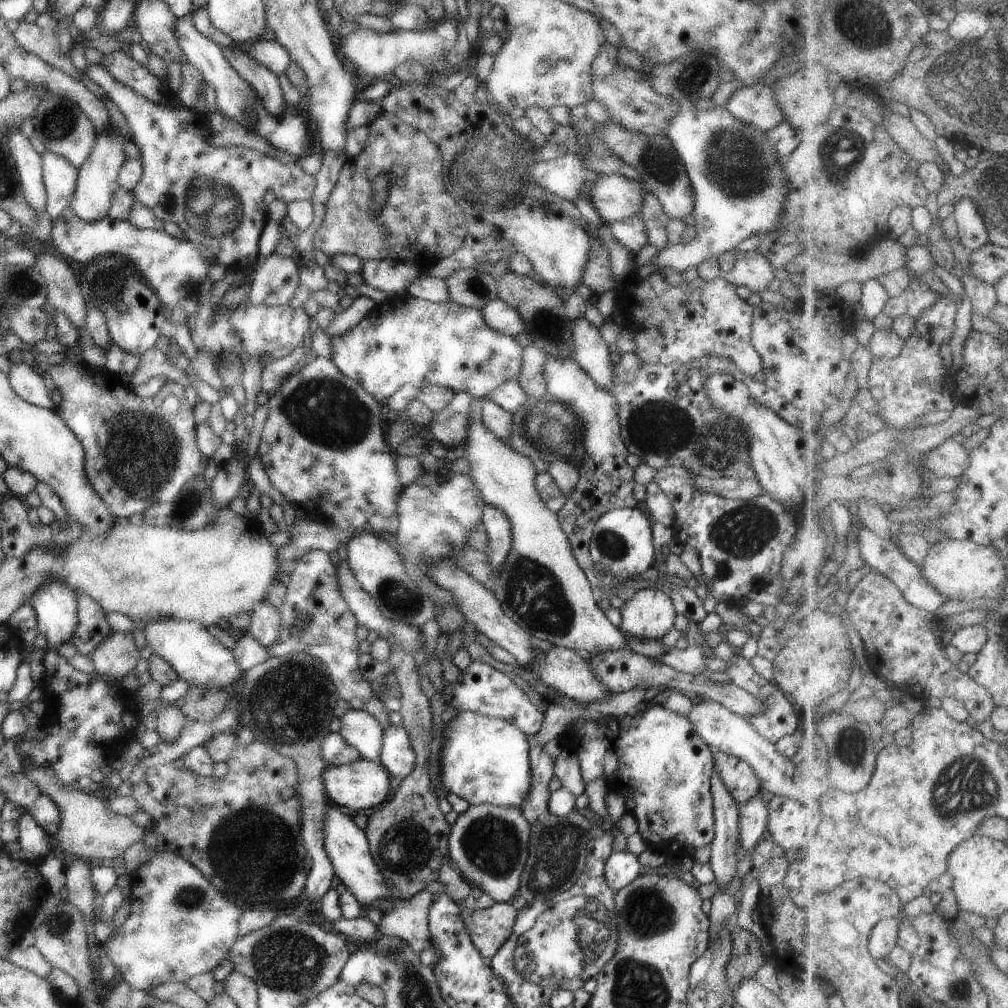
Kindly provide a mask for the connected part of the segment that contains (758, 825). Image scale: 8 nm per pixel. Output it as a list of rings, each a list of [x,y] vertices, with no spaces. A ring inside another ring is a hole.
[[[761,791],[747,802],[739,804],[739,842],[743,846],[744,854],[752,850],[753,846],[767,833],[768,811],[764,797],[770,800],[770,796]]]

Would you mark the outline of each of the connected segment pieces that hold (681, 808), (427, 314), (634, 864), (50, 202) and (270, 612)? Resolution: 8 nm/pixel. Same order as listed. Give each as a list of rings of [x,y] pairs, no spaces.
[[[649,704],[637,713],[626,713],[622,716],[610,716],[602,719],[599,723],[596,721],[576,721],[573,726],[570,725],[569,732],[566,732],[564,744],[573,749],[576,758],[579,760],[579,767],[583,776],[583,781],[587,785],[596,778],[607,778],[608,790],[614,794],[622,794],[625,798],[625,813],[631,814],[638,825],[637,832],[642,836],[646,846],[650,850],[658,851],[658,854],[665,854],[667,857],[691,857],[695,850],[706,844],[710,844],[715,837],[713,798],[711,795],[711,776],[713,773],[713,756],[711,748],[700,738],[692,723],[684,716],[665,709],[662,705]]]
[[[404,296],[402,302],[398,302],[398,304],[390,310],[390,313],[384,308],[384,310],[380,310],[380,313],[376,318],[374,318],[374,314],[369,314],[344,334],[331,339],[330,359],[332,359],[336,368],[338,368],[344,376],[357,382],[366,390],[366,392],[368,392],[368,394],[371,394],[371,396],[374,397],[374,400],[385,405],[385,401],[388,400],[389,396],[392,396],[392,394],[394,394],[402,385],[414,385],[419,389],[426,385],[438,385],[439,387],[451,388],[456,393],[468,391],[468,394],[475,396],[476,399],[480,397],[486,398],[491,390],[494,390],[494,388],[500,386],[503,382],[517,381],[519,379],[523,350],[524,348],[520,346],[515,337],[502,334],[497,330],[494,330],[491,326],[488,326],[482,316],[481,309],[465,307],[464,305],[452,302],[449,298],[444,302],[433,303],[423,301],[422,299],[415,299],[410,296]]]
[[[630,851],[613,852],[603,868],[606,884],[613,891],[629,885],[643,872],[644,867],[638,862],[637,856]]]
[[[42,153],[42,174],[47,194],[46,212],[56,222],[68,208],[77,182],[77,168],[63,156]]]
[[[264,600],[250,615],[248,633],[264,646],[271,647],[279,639],[279,632],[282,630],[279,609],[268,600]]]

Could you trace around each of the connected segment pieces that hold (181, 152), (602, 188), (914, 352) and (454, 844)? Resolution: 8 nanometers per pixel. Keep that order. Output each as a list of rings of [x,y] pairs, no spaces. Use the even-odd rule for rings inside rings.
[[[91,60],[86,65],[85,75],[94,84],[98,84],[106,96],[118,106],[126,118],[130,129],[130,139],[140,151],[139,161],[142,163],[143,173],[138,184],[131,190],[135,200],[151,208],[156,218],[178,224],[182,230],[182,236],[189,241],[196,245],[212,246],[212,250],[216,248],[214,254],[232,254],[236,258],[236,266],[234,266],[234,258],[217,258],[222,260],[218,264],[225,264],[228,269],[234,268],[234,271],[240,271],[240,268],[254,269],[259,255],[258,241],[269,221],[267,207],[264,206],[264,195],[268,190],[275,192],[276,198],[283,200],[285,204],[311,200],[316,179],[304,173],[298,163],[284,164],[278,159],[270,158],[252,149],[234,145],[216,146],[208,142],[212,132],[206,125],[207,114],[201,114],[182,104],[171,107],[165,101],[152,102],[139,92],[118,82],[106,68],[98,64],[98,60]]]
[[[599,175],[591,180],[589,199],[604,223],[620,222],[641,212],[644,186],[624,175]]]
[[[943,296],[917,318],[916,334],[907,340],[906,348],[899,357],[874,357],[870,369],[870,391],[878,401],[876,410],[889,422],[890,428],[916,428],[916,418],[936,410],[954,411],[960,404],[943,386],[948,366],[942,356],[942,344],[954,339],[954,330],[958,329],[956,314],[959,306],[957,297]]]
[[[482,803],[479,805],[470,805],[468,809],[458,815],[457,820],[450,827],[450,834],[447,838],[447,853],[451,862],[455,864],[454,869],[470,884],[472,887],[478,887],[482,892],[491,896],[494,903],[512,903],[514,898],[518,896],[521,876],[523,868],[525,867],[528,855],[529,855],[529,840],[531,835],[530,823],[526,820],[526,817],[522,814],[522,811],[518,807],[509,807],[502,805],[495,805],[490,803]]]

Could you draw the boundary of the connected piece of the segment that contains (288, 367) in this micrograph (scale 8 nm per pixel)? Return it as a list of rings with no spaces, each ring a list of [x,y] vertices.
[[[298,347],[282,358],[273,359],[261,372],[261,390],[269,393],[277,391],[282,383],[292,374],[293,366],[307,361],[306,347]]]

